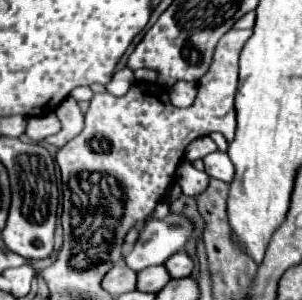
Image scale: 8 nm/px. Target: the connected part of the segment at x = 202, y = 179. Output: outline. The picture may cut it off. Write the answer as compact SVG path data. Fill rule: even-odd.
M183 159L183 163L177 167L177 177L175 177L177 185L183 189L185 195L197 195L201 193L207 183L209 183L209 175L205 171L197 171L191 161Z

